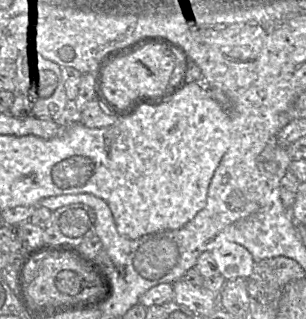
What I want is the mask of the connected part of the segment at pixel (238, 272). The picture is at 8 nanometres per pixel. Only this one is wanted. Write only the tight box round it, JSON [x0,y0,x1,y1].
[211,242,253,281]

